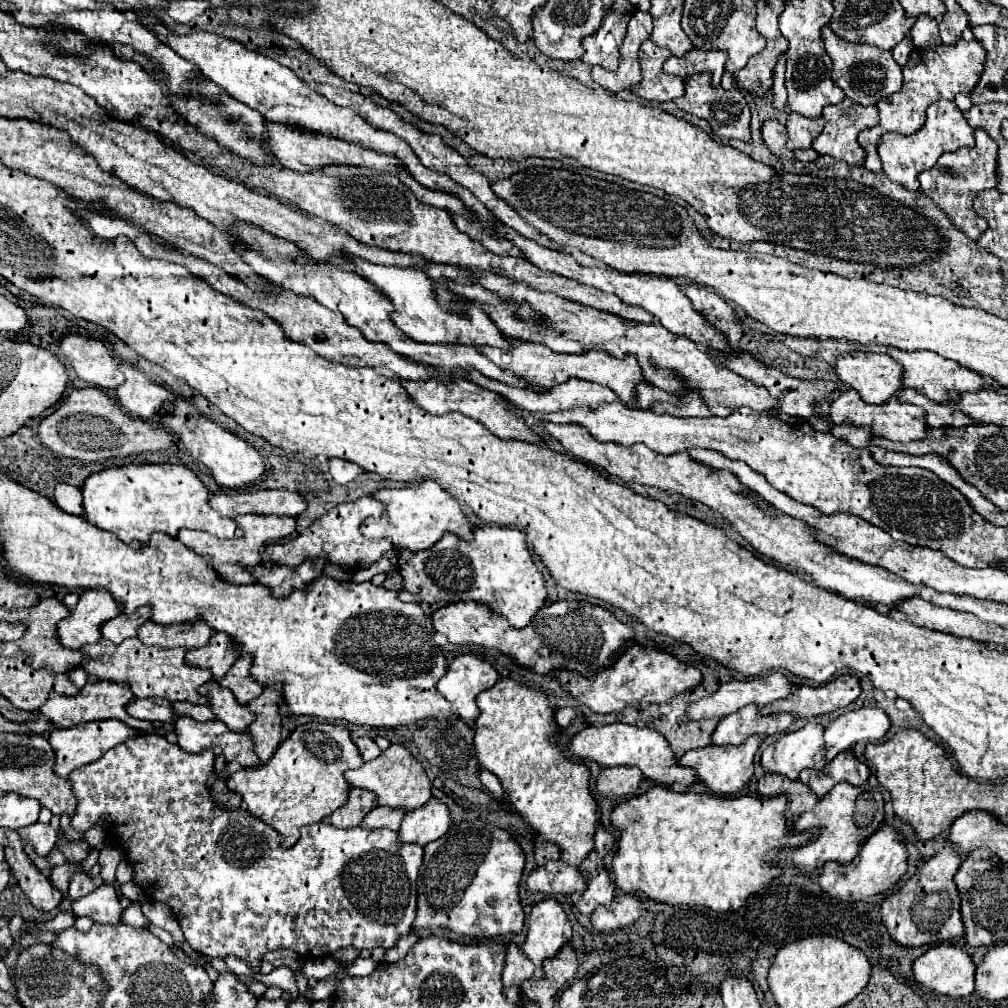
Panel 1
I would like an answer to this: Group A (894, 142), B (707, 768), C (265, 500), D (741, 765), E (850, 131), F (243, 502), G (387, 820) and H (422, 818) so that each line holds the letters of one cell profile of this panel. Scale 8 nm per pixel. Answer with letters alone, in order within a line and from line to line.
A
B D
C F
E
G
H

